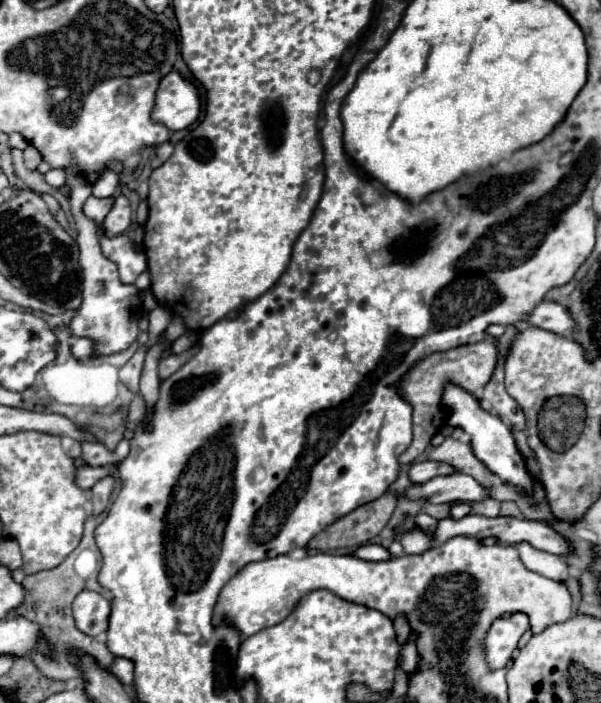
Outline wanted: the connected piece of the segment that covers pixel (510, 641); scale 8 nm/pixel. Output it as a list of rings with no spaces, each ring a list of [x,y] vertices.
[[[510,613],[506,617],[498,617],[492,621],[486,639],[482,639],[482,651],[486,655],[486,665],[490,671],[502,669],[512,651],[518,647],[524,631],[530,629],[530,621],[526,613]]]

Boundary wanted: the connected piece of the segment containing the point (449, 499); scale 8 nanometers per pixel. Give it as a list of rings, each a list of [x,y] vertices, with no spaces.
[[[456,473],[452,477],[434,477],[424,485],[412,485],[406,491],[412,499],[428,499],[432,503],[454,503],[454,501],[484,501],[490,497],[490,489],[482,487],[474,477]]]

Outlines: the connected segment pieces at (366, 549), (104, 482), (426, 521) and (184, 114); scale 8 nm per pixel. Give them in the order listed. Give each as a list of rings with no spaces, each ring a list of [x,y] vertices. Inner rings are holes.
[[[362,545],[354,551],[354,555],[366,561],[388,561],[390,559],[390,551],[382,545]]]
[[[106,475],[92,487],[92,503],[94,503],[94,513],[102,513],[110,501],[112,489],[114,489],[114,477]]]
[[[418,513],[414,519],[412,519],[430,539],[434,539],[434,533],[436,533],[436,527],[438,527],[438,519],[426,515],[426,513]]]
[[[176,69],[170,71],[158,87],[156,109],[152,119],[170,131],[190,127],[200,117],[200,93],[194,83],[184,79]]]

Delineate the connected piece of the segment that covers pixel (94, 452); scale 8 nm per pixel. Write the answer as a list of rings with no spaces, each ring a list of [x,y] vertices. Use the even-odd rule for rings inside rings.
[[[122,439],[116,447],[116,451],[108,451],[104,445],[94,443],[94,441],[84,441],[82,443],[82,461],[90,467],[102,467],[110,463],[120,463],[130,451],[130,445],[126,439]]]

